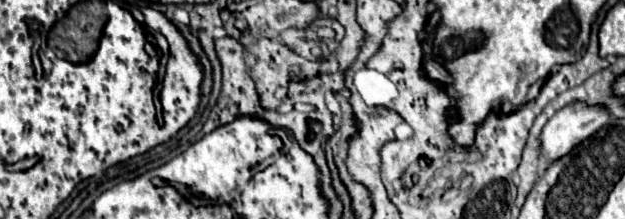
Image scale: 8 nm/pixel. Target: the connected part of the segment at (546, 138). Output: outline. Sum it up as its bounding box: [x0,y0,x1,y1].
[539,102,609,162]

